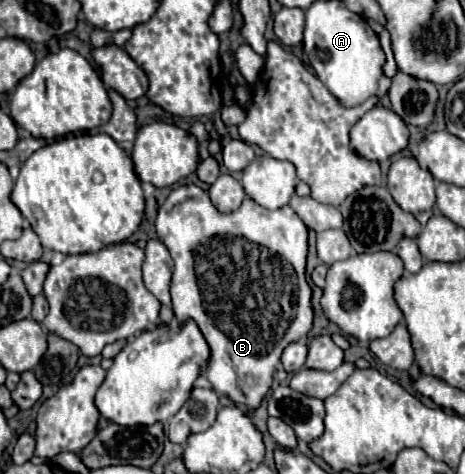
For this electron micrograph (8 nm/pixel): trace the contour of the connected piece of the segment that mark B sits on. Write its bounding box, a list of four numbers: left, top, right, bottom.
[156,185,312,413]

